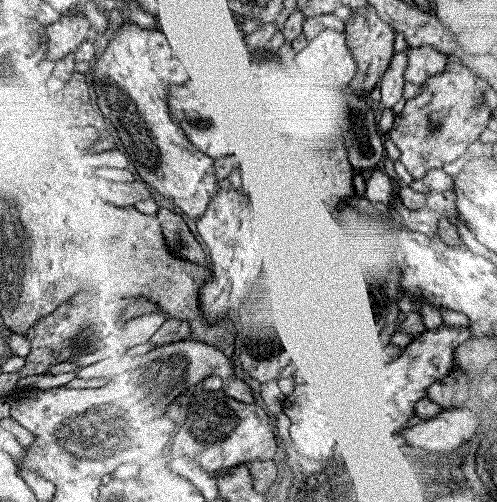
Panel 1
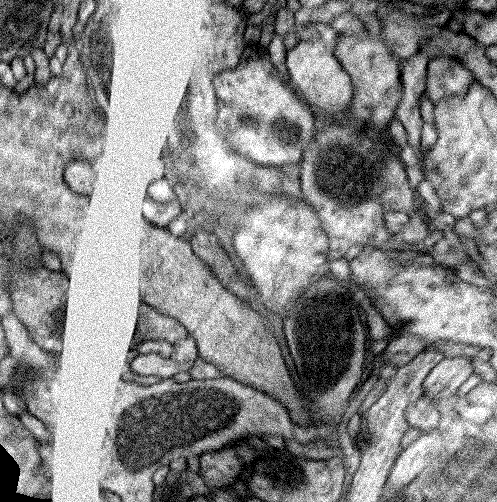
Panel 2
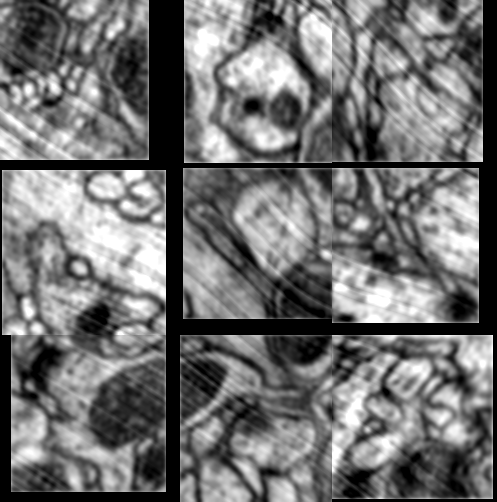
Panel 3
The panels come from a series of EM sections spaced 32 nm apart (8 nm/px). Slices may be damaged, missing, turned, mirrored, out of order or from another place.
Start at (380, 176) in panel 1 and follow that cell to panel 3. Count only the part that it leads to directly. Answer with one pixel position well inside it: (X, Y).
(363, 225)

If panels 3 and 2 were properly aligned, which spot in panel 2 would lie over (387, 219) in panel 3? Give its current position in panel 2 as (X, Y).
(447, 232)

